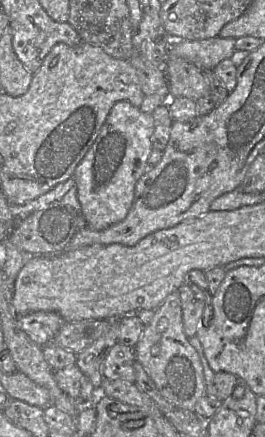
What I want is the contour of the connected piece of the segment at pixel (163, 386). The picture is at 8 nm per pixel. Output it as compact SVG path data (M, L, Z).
M179 291L169 294L155 310L133 349L135 360L142 364L160 394L178 408L194 412L196 403L206 394L206 383L199 355L184 332Z

